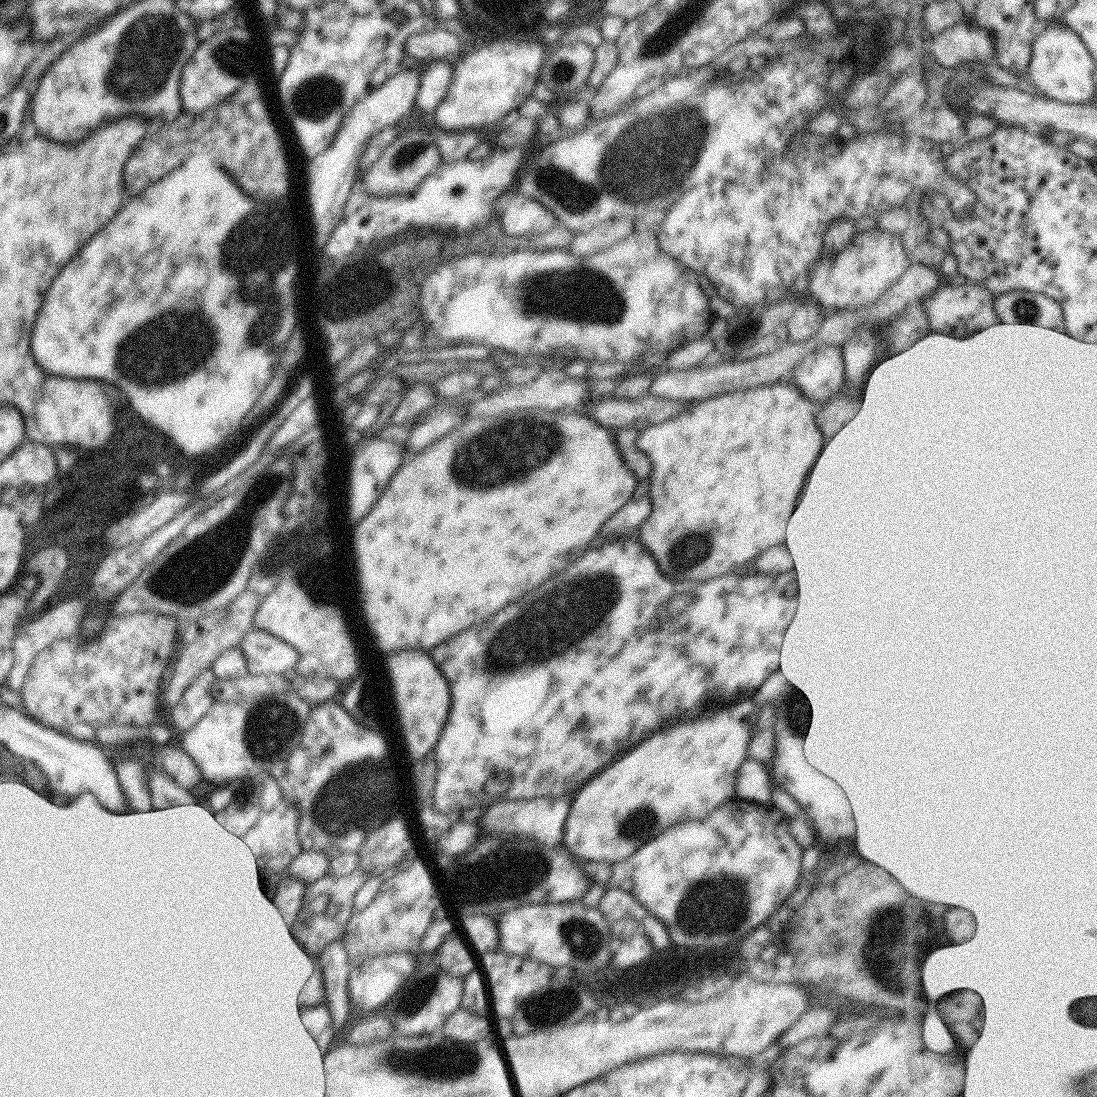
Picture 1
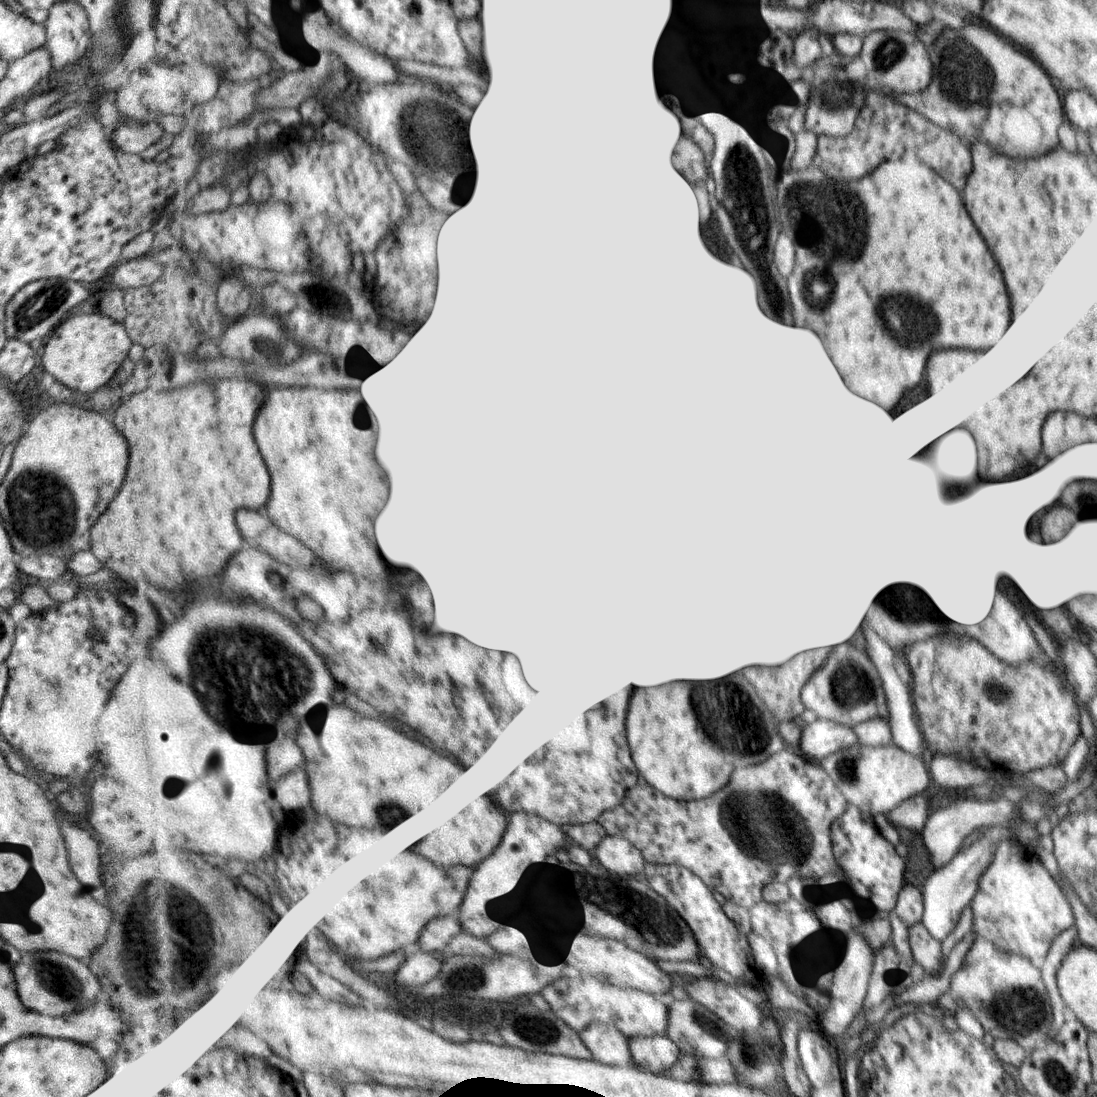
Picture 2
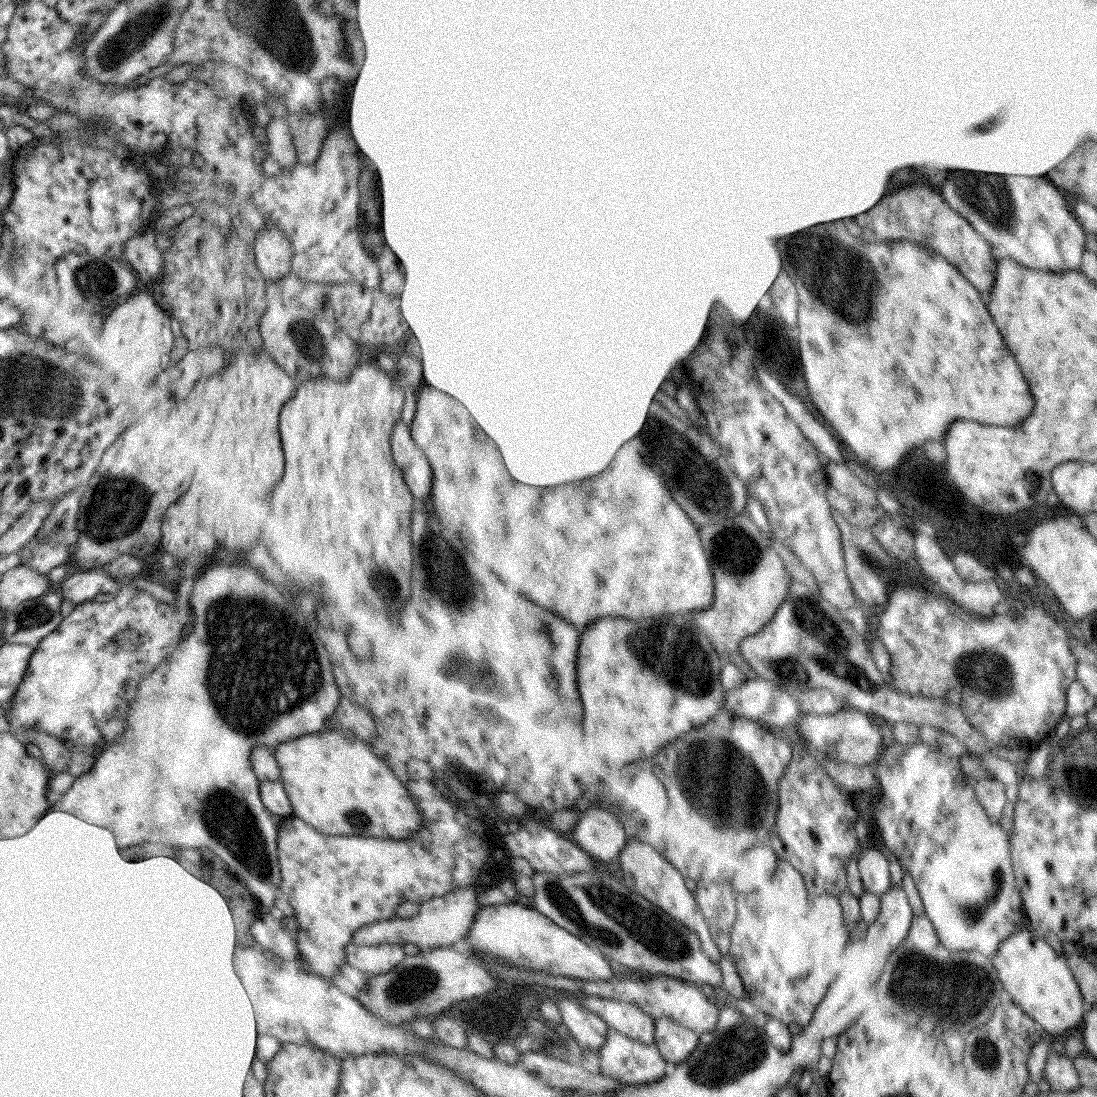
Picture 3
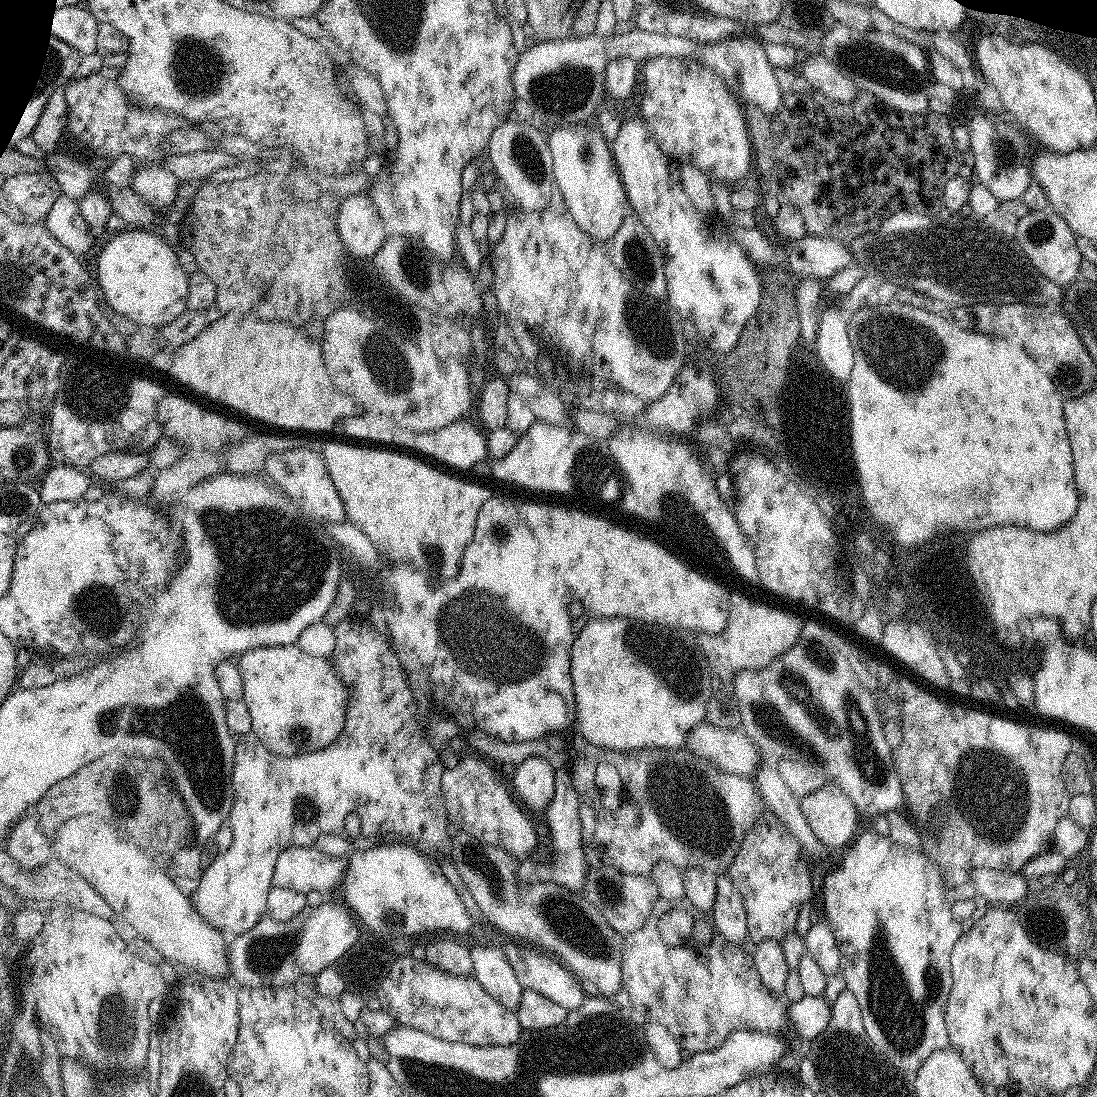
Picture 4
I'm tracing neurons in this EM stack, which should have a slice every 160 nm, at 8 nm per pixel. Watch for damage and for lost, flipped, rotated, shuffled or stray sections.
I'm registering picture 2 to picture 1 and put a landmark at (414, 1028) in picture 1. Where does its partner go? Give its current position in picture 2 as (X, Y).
(714, 1064)

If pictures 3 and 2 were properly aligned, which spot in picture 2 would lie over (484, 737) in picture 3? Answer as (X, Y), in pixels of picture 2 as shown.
(494, 715)

